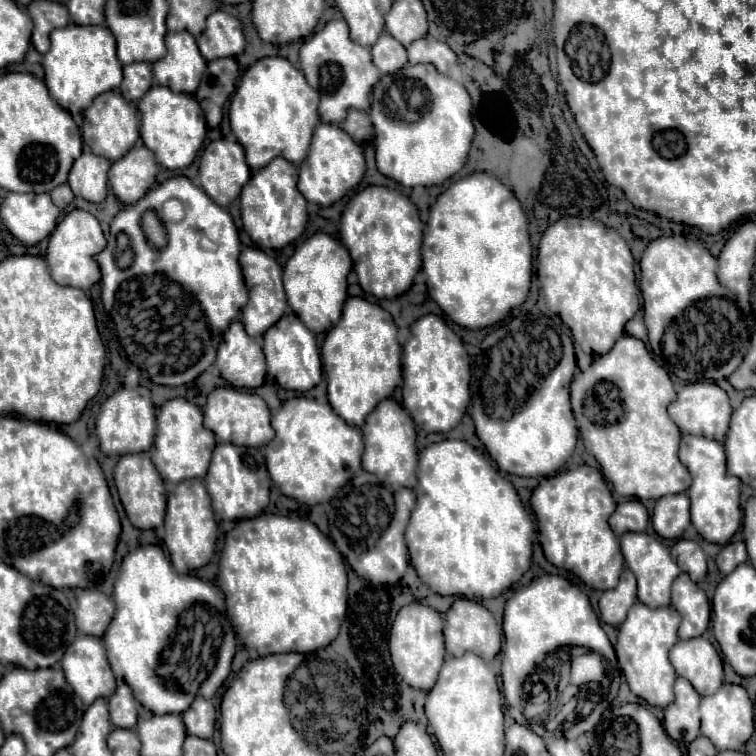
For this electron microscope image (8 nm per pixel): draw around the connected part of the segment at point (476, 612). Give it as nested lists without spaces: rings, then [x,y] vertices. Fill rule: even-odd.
[[[457,598],[451,604],[451,608],[445,614],[443,634],[445,634],[445,650],[453,656],[459,656],[459,654],[471,650],[489,662],[495,658],[495,654],[501,648],[501,632],[499,632],[499,626],[497,626],[493,614],[481,602],[467,600],[467,598]]]

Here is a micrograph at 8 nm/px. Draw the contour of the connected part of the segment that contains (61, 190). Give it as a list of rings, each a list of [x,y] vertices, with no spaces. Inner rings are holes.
[[[63,184],[63,186],[57,186],[55,190],[51,190],[49,192],[49,196],[51,196],[51,200],[55,202],[55,206],[59,208],[59,210],[63,210],[75,196],[73,196],[73,192],[71,192],[71,188],[69,188],[69,184]]]

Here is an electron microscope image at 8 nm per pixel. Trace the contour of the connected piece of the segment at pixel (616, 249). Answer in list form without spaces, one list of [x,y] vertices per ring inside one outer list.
[[[559,218],[543,232],[537,248],[537,280],[549,310],[561,316],[573,332],[573,340],[593,354],[607,354],[623,334],[625,322],[639,310],[633,256],[627,242],[619,232],[593,218]]]

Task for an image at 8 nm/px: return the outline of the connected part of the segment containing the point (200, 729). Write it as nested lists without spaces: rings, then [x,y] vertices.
[[[195,698],[189,710],[181,714],[187,734],[195,734],[199,738],[211,738],[215,730],[215,706],[207,698]]]

